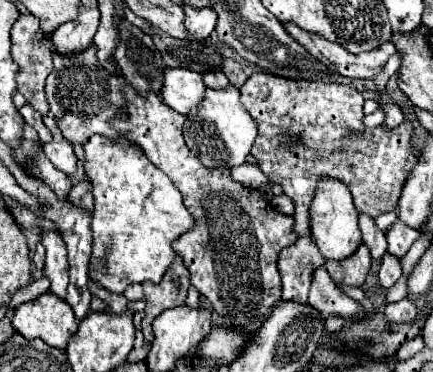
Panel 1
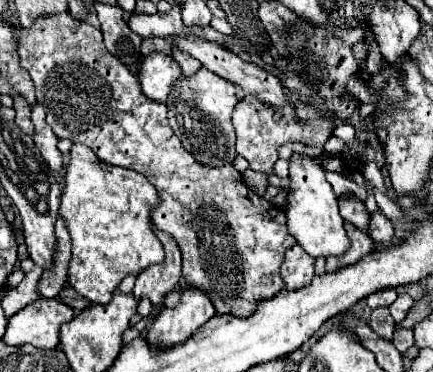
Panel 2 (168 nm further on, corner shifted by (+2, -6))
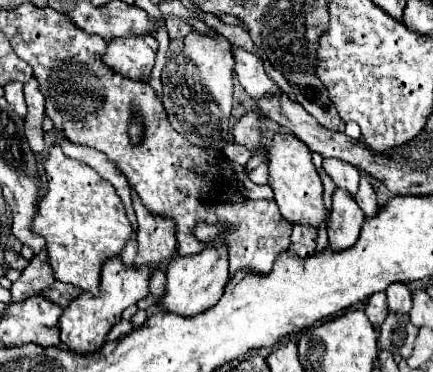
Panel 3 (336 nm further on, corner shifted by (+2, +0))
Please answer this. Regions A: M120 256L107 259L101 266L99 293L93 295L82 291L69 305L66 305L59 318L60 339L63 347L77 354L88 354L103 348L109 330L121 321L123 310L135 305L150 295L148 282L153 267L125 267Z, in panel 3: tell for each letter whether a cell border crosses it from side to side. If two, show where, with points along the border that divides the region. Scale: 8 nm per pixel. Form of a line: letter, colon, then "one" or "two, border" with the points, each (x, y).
A: one

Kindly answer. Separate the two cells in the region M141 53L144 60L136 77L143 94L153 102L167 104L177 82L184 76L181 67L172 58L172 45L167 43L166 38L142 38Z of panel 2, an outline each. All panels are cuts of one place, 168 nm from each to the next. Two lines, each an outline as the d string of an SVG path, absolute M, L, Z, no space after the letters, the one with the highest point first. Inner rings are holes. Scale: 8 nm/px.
M150 36L142 38L141 53L143 56L152 55L152 53L162 52L172 57L172 45L167 43L166 38Z
M162 52L144 56L140 71L136 73L146 98L164 104L174 94L177 82L182 76L184 73L178 63Z

